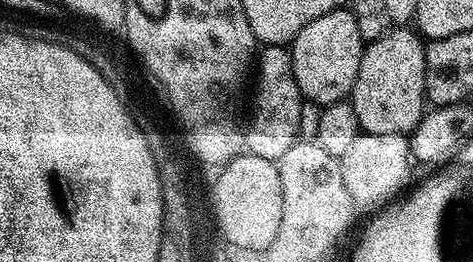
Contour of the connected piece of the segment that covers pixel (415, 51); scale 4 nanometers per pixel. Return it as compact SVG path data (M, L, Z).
M399 27L383 37L377 37L363 48L360 71L356 71L356 83L348 98L356 111L358 127L362 133L372 135L410 135L428 109L426 99L426 45L413 28Z

